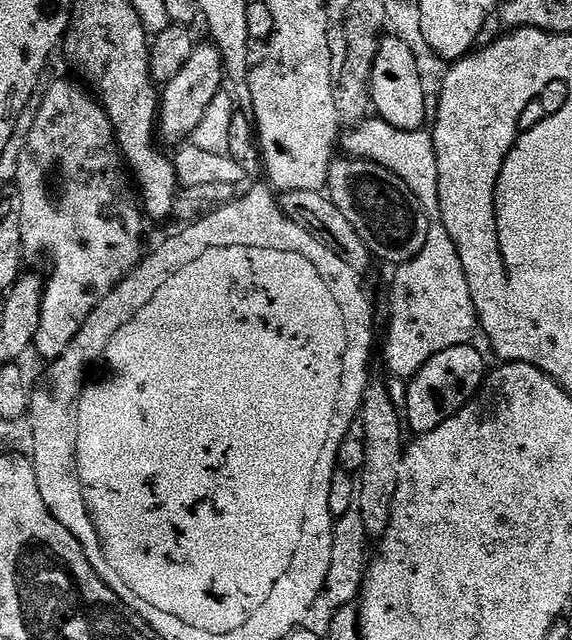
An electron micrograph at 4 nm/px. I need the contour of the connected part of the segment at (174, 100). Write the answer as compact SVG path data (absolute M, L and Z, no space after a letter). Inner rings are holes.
M216 45L194 46L190 60L179 75L164 84L159 95L159 135L162 140L181 145L199 128L199 123L207 112L211 101L222 94L221 79L226 78L225 65L221 61L221 50Z

